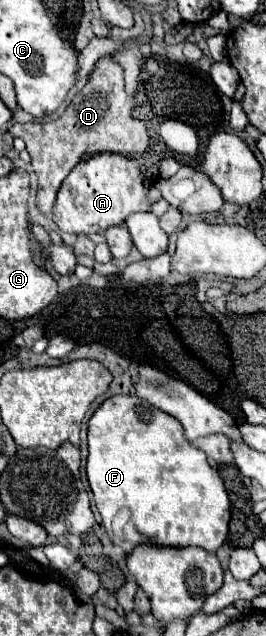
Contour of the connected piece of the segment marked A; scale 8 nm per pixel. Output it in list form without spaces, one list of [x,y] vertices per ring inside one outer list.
[[[100,152],[80,160],[80,164],[72,168],[72,172],[64,178],[52,214],[62,232],[94,234],[106,232],[110,226],[126,222],[126,218],[134,212],[150,212],[152,204],[160,198],[162,194],[158,192],[158,188],[144,186],[142,172],[136,160],[122,154]]]

